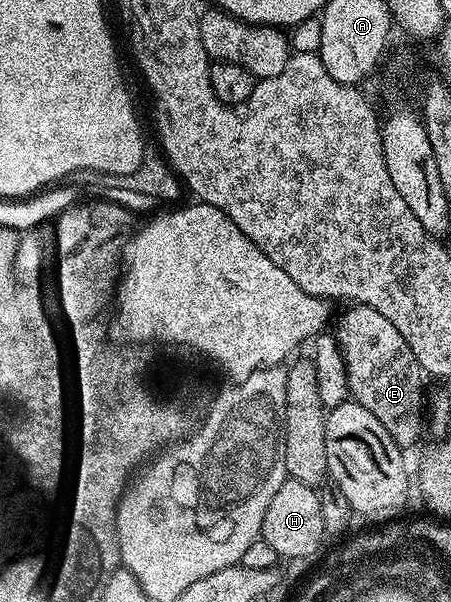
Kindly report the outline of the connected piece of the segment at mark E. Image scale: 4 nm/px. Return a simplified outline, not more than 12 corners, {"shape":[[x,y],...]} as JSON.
{"shape":[[351,303],[332,332],[353,403],[409,450],[422,367],[400,330]]}

